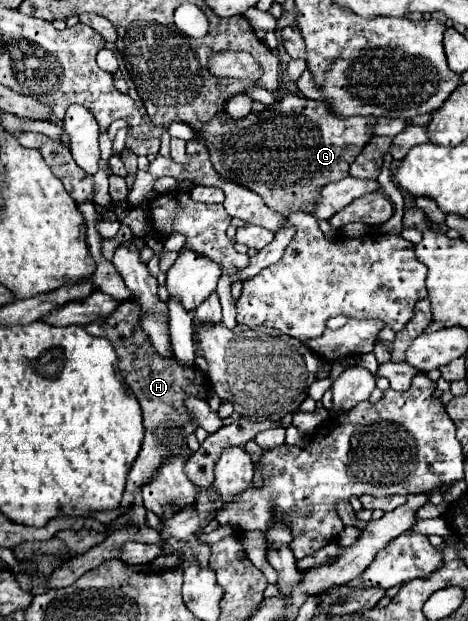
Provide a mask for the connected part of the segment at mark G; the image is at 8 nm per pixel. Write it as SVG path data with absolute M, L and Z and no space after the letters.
M288 95L276 101L272 107L264 109L258 115L248 115L240 121L222 115L220 119L212 119L206 129L204 137L208 139L208 149L216 171L230 181L236 181L252 191L256 191L272 209L288 217L294 209L304 209L310 201L318 199L318 191L332 181L340 181L348 177L350 163L358 157L364 145L372 139L372 131L376 125L376 117L336 117L332 115L324 101L306 99L300 95Z

